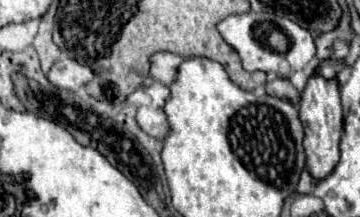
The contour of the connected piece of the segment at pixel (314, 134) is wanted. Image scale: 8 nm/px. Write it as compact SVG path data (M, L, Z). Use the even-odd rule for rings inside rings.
M313 72L305 84L299 104L299 118L305 128L305 154L307 154L307 170L313 178L325 178L339 162L339 138L343 132L343 108L339 98L339 82L337 78L327 80L321 74Z

